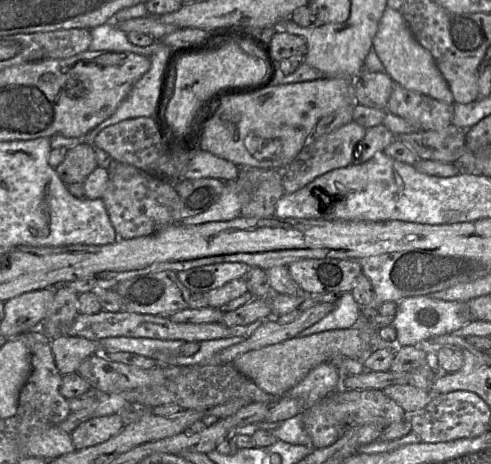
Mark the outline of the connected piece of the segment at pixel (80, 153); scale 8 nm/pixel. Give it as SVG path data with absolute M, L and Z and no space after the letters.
M79 144L68 149L55 171L65 185L83 184L97 166L95 147L91 144Z

